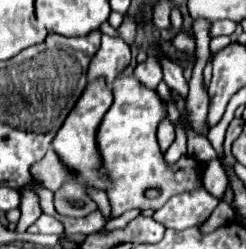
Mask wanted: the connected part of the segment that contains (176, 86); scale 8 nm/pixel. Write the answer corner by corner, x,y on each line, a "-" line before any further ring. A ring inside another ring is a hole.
162,57
162,63
164,63
164,81
166,81
166,85
172,91
176,91
182,99
186,99
188,97
188,83
182,77
182,67
178,63
166,59
166,57

